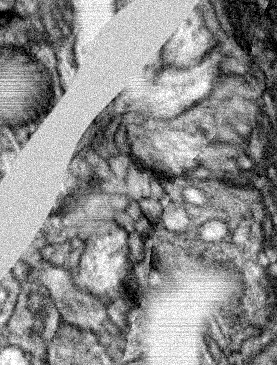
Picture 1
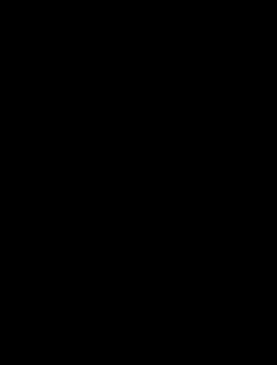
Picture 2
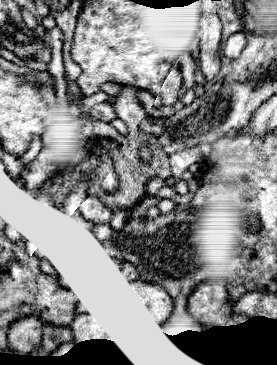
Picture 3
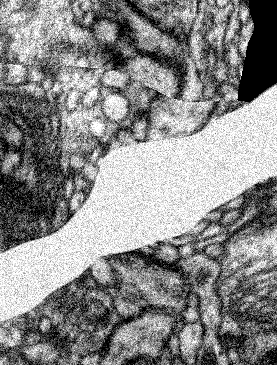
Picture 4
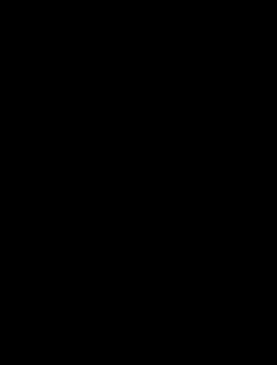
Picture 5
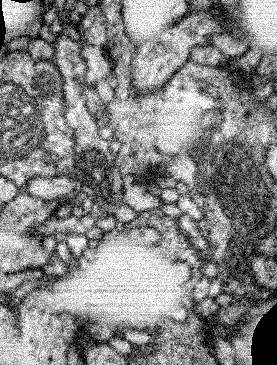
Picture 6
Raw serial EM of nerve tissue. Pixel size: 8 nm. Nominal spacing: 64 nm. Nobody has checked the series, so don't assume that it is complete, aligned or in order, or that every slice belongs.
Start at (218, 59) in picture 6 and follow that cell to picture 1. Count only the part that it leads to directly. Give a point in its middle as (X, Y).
(232, 66)

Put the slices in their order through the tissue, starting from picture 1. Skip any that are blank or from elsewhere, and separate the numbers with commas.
1, 4, 6, 3

